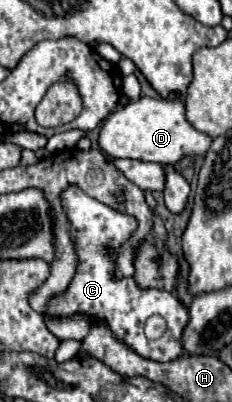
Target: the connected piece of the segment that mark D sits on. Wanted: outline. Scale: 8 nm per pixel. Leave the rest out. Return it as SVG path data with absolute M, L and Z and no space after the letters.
M140 97L136 101L130 101L120 111L116 109L102 125L100 131L100 147L102 151L112 159L138 159L138 161L150 161L150 163L178 163L180 159L194 155L204 157L208 147L212 145L212 137L204 135L202 131L196 131L186 115L186 105L180 99L152 99L152 97Z

